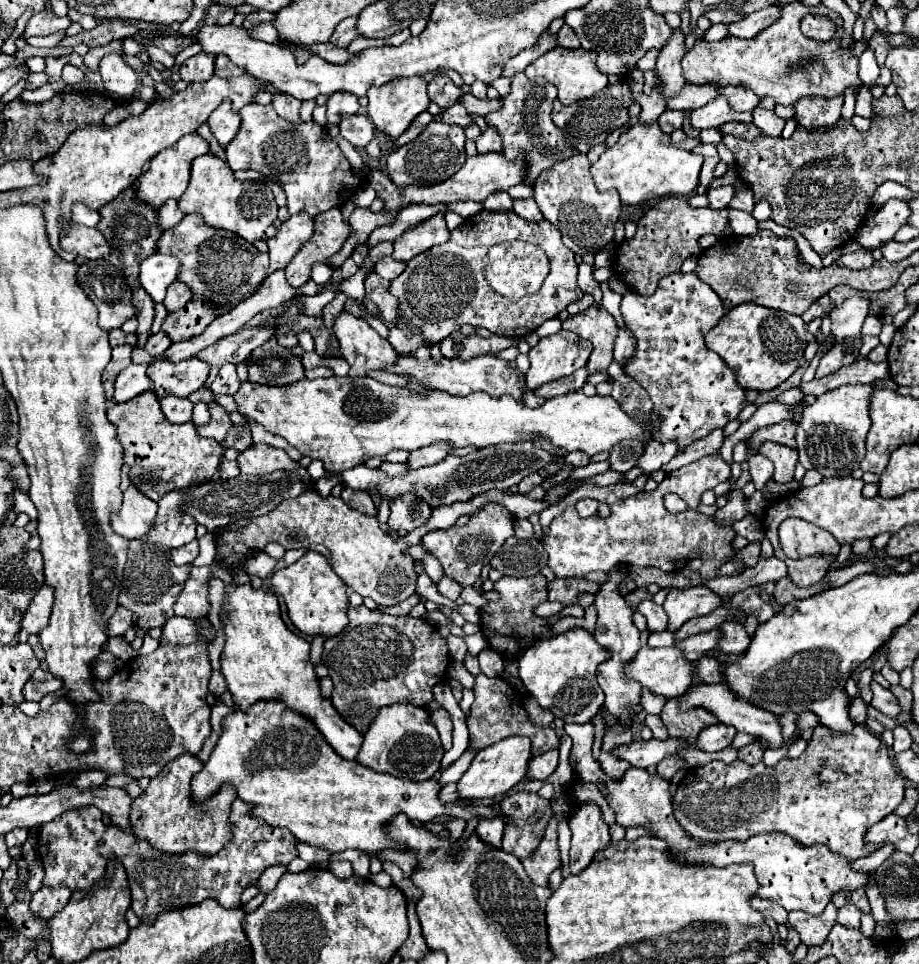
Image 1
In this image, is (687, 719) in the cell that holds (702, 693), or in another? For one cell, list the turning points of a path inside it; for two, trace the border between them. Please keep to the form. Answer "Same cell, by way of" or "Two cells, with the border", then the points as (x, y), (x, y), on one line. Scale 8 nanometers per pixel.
Two cells, with the border (680, 699), (680, 705), (682, 709), (689, 709), (692, 707), (703, 707), (709, 709), (709, 712), (712, 712), (719, 719), (720, 723)

